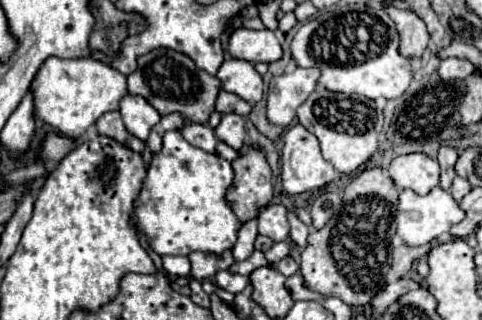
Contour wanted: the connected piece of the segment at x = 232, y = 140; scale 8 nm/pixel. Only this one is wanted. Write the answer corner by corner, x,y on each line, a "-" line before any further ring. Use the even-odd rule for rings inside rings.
235,113
223,115
221,123
215,127
215,135
229,147
241,149
245,143
245,119

